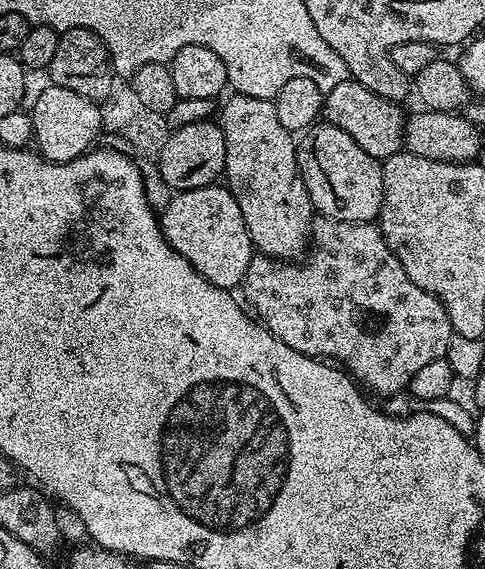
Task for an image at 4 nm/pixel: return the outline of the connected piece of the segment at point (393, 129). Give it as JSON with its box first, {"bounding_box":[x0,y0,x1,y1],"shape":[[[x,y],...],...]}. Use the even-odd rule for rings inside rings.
{"bounding_box":[324,79,404,159],"shape":[[[353,79],[340,83],[340,87],[332,87],[332,91],[324,97],[324,117],[329,124],[340,127],[340,131],[348,131],[368,155],[385,159],[403,148],[402,127],[404,113],[397,104],[386,101],[380,95],[373,94],[366,86]]]}

